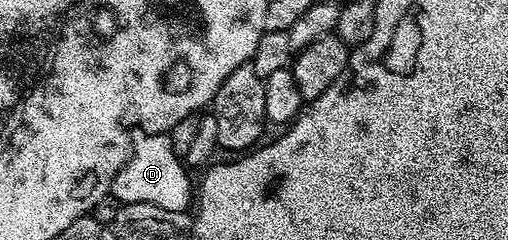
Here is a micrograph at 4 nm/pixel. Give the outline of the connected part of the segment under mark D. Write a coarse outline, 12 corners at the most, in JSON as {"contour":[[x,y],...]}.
{"contour":[[144,135],[111,194],[188,211],[194,179],[170,137]]}

